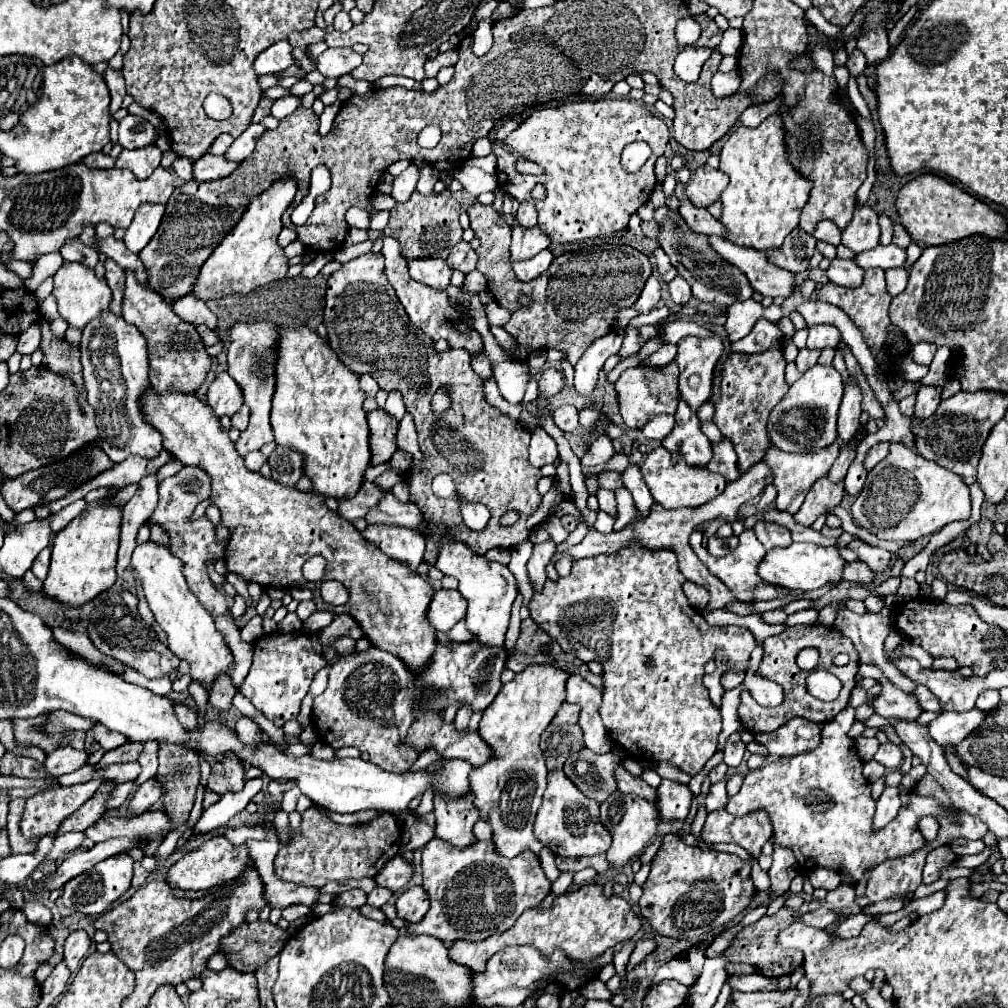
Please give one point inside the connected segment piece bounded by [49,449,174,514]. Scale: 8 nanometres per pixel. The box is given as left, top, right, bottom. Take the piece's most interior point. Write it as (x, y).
(128, 472)

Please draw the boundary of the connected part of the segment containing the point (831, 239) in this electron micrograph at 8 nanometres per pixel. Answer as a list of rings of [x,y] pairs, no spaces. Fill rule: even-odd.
[[[831,220],[819,222],[819,226],[815,228],[813,236],[815,236],[817,240],[829,242],[829,244],[833,244],[833,246],[839,246],[839,244],[841,244],[841,230],[839,230]]]

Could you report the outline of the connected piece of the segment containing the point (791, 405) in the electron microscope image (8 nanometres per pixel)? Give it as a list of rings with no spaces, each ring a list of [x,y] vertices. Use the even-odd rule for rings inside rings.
[[[815,364],[807,370],[797,382],[789,386],[789,392],[783,400],[771,410],[767,432],[773,446],[785,452],[811,452],[821,450],[837,440],[837,410],[843,398],[843,382],[841,374],[833,366]]]

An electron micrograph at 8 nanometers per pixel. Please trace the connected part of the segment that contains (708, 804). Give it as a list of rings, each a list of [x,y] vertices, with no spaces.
[[[717,782],[711,784],[711,790],[705,798],[705,808],[707,812],[715,812],[715,810],[723,810],[727,806],[727,792],[725,792],[725,782]]]

